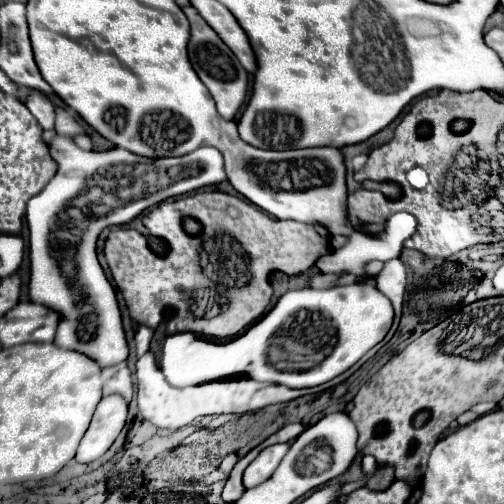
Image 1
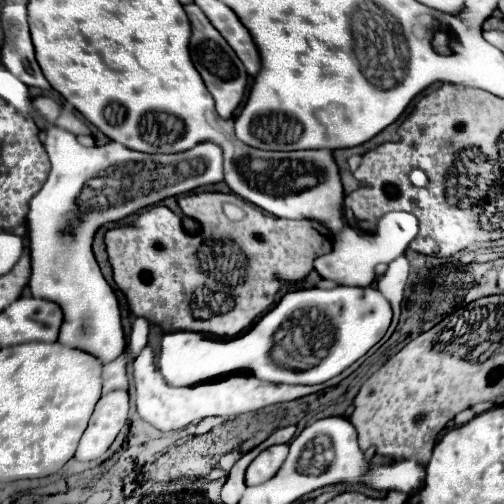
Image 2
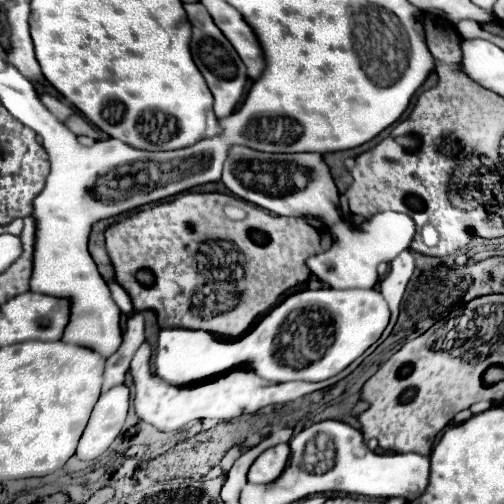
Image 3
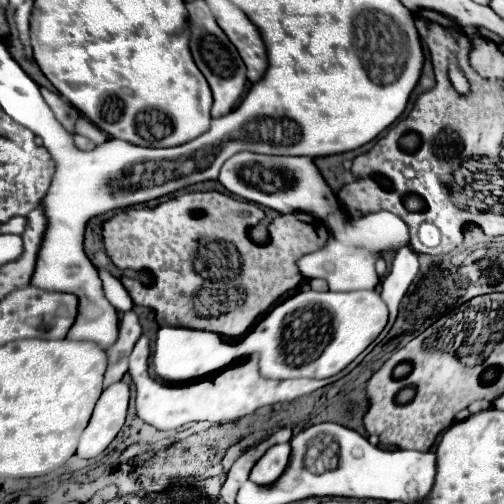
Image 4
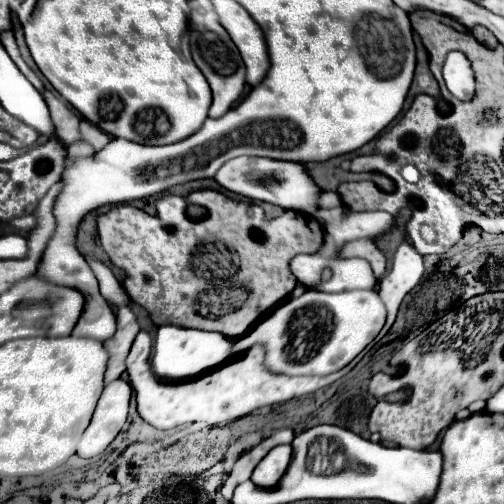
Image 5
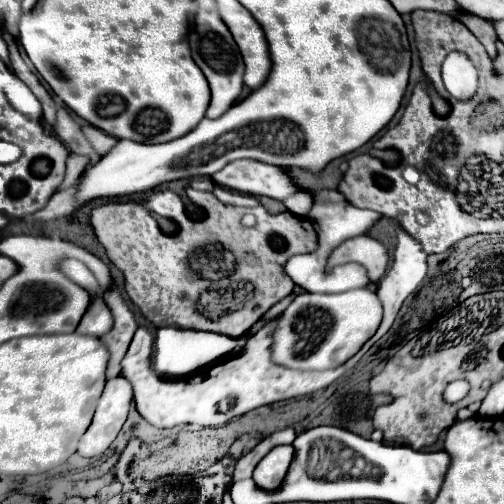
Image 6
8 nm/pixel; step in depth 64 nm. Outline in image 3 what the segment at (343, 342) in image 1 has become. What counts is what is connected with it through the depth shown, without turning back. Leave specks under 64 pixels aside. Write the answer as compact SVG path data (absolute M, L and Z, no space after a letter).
M302 290L284 298L274 310L270 310L252 332L238 340L220 340L202 330L162 330L158 338L158 352L156 352L156 374L164 378L172 386L186 386L192 382L200 382L204 378L224 374L232 366L246 364L250 366L260 378L270 382L322 382L336 374L340 374L346 366L350 366L358 356L362 356L386 330L390 320L390 308L380 296L378 290Z

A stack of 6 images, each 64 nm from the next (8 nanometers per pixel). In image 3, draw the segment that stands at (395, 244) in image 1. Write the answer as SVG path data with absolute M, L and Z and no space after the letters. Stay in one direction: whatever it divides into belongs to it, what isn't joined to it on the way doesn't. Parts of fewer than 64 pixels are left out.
M380 212L372 216L368 222L364 222L360 230L350 232L342 232L342 224L338 224L334 228L334 238L344 244L332 246L328 252L308 258L308 268L312 270L312 274L316 274L322 282L330 284L332 288L372 288L378 282L376 266L380 262L392 262L392 258L396 258L402 250L408 250L414 232L414 220L402 212Z

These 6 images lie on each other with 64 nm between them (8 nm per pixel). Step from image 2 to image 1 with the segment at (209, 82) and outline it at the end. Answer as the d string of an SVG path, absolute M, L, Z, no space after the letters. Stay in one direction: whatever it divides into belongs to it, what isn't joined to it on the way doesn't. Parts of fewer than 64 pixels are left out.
M186 6L184 14L186 14L186 18L190 22L190 28L192 28L192 36L190 36L190 42L188 42L188 54L190 54L192 68L196 70L198 78L204 82L208 92L212 94L212 98L216 102L216 108L218 108L218 114L224 120L234 120L236 112L240 110L240 106L244 104L244 98L246 98L248 72L236 60L232 50L228 50L228 46L218 38L218 34L202 20L202 16L192 6Z

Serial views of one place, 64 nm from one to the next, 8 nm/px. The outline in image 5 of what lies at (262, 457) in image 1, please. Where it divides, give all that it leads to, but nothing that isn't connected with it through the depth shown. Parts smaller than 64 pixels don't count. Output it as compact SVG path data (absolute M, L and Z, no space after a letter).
M290 444L272 448L272 450L260 460L260 464L254 468L254 472L252 472L252 482L258 484L260 488L274 488L274 486L278 484L278 480L282 478L282 474L286 472L286 468L288 468L290 454L292 454Z

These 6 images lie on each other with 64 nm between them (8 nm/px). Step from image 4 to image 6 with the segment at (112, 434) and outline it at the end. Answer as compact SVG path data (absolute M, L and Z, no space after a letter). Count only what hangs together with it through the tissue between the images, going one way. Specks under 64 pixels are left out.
M124 376L106 382L106 388L98 400L94 420L78 442L80 456L100 456L118 436L126 422L132 400L132 386Z

